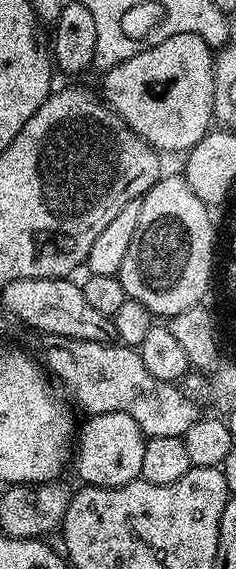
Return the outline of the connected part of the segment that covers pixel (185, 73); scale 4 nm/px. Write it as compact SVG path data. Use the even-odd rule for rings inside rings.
M174 34L154 46L150 50L142 50L134 54L134 58L126 58L118 66L107 69L104 76L104 92L102 99L108 107L124 119L124 123L134 134L155 148L161 154L167 152L187 153L213 127L214 113L214 49L198 34Z

